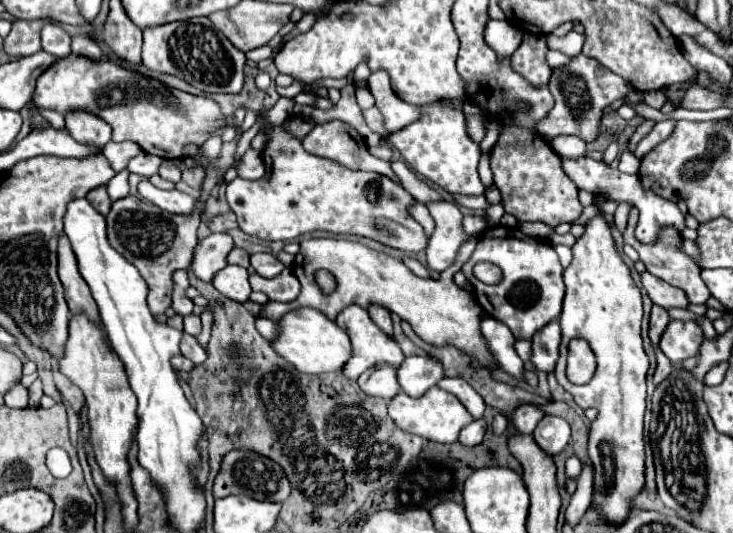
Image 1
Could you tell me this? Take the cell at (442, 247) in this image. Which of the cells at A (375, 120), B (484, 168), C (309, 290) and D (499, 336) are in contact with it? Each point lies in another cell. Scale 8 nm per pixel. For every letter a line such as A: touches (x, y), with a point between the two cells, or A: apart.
A: apart
B: apart
C: touches (457, 253)
D: apart

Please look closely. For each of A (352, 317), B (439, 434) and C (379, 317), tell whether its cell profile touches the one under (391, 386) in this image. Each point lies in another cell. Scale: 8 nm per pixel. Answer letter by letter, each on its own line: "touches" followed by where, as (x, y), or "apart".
A: touches (376, 365)
B: touches (393, 396)
C: apart

